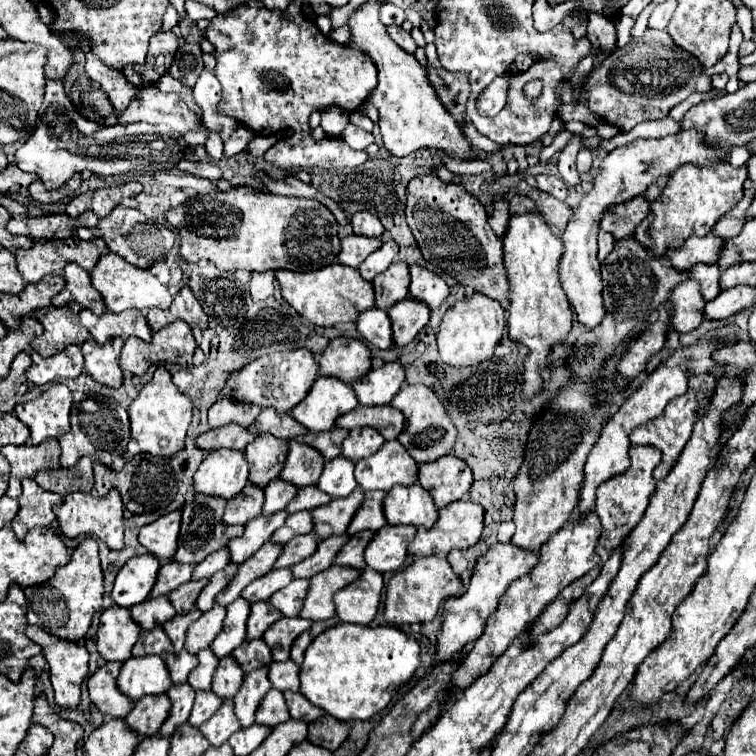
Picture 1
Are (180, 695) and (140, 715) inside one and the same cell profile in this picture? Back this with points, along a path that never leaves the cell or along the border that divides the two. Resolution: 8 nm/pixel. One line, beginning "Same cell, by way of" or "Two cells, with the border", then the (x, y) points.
Two cells, with the border (158, 735), (163, 722), (169, 717), (169, 712), (172, 708), (171, 699), (167, 696), (167, 693)

